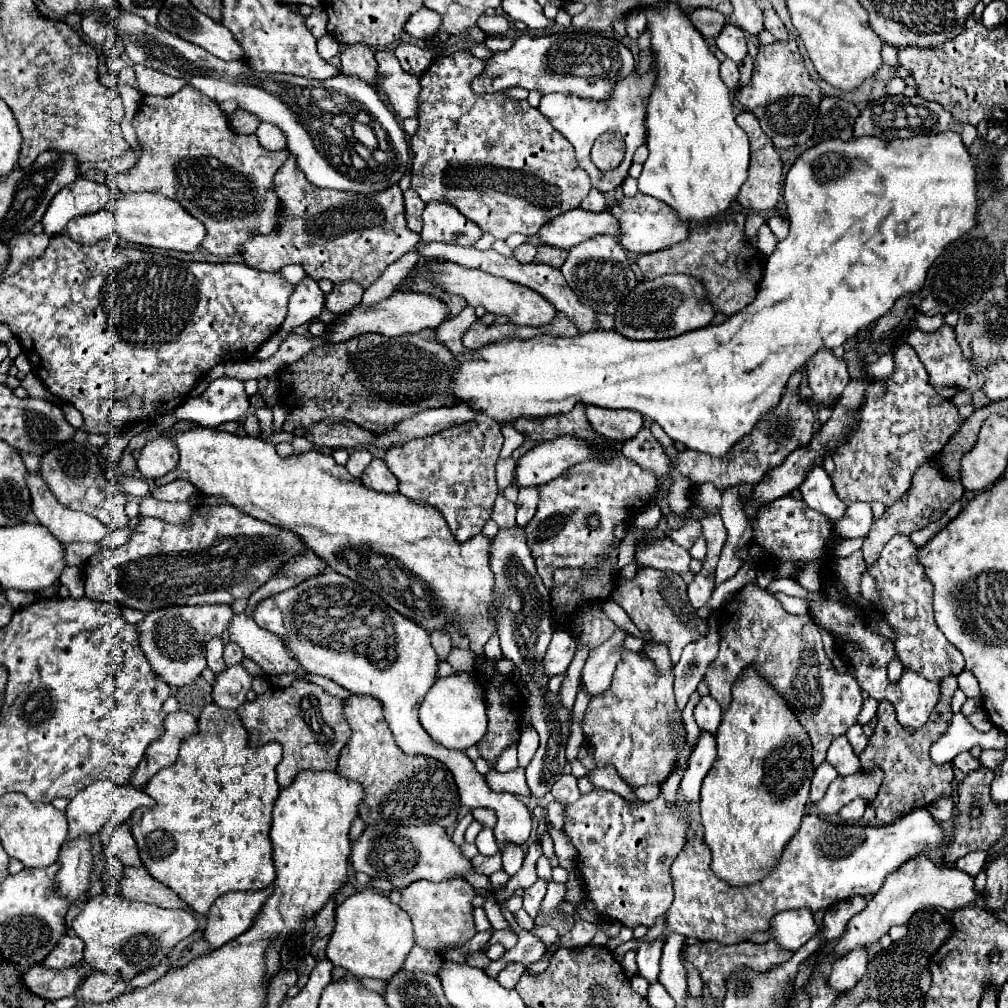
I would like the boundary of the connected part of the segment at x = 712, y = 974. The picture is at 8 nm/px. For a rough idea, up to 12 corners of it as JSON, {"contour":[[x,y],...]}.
{"contour":[[696,942],[684,960],[700,972],[718,1006],[726,978],[740,968],[764,972],[792,950],[764,944]]}

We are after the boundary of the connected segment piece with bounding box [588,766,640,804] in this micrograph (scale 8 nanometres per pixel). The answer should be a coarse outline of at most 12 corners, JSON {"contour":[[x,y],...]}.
{"contour":[[612,766],[588,774],[596,788],[620,794],[626,802],[638,804],[634,788],[624,782]]}

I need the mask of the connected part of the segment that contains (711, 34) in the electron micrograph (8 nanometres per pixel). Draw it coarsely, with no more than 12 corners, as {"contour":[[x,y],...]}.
{"contour":[[696,8],[688,18],[704,38],[716,38],[726,16]]}

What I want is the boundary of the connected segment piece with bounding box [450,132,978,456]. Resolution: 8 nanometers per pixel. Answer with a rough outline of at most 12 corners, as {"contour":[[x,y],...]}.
{"contour":[[956,132],[824,140],[752,304],[456,354],[500,424],[626,408],[726,456],[976,224]]}

